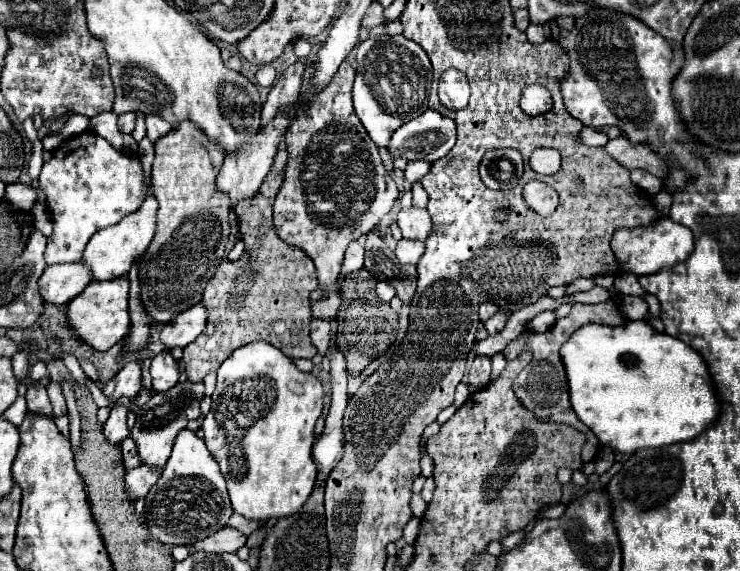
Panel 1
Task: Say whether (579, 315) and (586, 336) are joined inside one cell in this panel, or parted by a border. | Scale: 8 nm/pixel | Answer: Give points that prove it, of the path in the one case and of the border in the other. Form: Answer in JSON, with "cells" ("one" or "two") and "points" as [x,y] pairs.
{"cells":"two","points":[[569,388],[565,366],[559,351],[570,339],[570,336],[578,328],[586,324],[598,323],[617,326],[624,325],[627,321]]}

